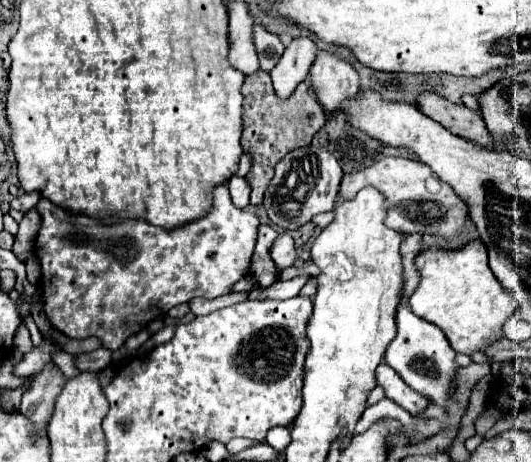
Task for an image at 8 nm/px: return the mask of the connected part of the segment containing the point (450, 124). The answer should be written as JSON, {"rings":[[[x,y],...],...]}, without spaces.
{"rings":[[[425,91],[417,95],[415,107],[427,117],[441,123],[453,135],[469,139],[481,147],[493,147],[493,141],[489,141],[489,131],[485,129],[483,117],[467,109],[465,105],[455,105],[433,91]]]}

